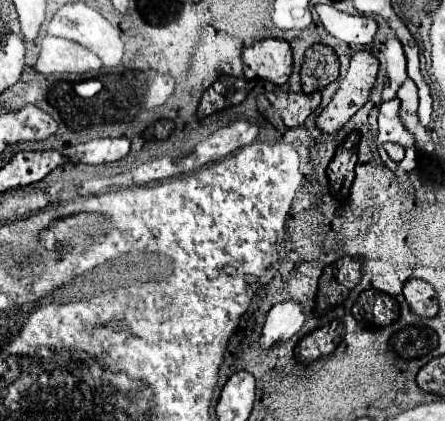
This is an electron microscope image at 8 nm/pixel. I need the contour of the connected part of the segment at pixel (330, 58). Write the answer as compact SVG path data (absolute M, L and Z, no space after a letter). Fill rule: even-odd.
M315 44L305 52L305 60L301 66L303 92L309 94L315 90L323 90L323 86L335 80L335 74L339 74L339 60L333 48Z

